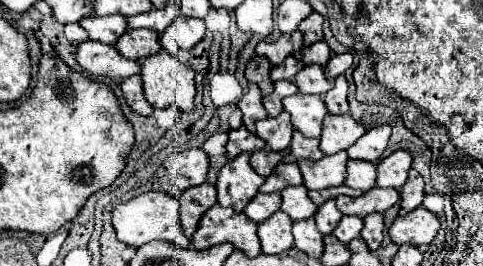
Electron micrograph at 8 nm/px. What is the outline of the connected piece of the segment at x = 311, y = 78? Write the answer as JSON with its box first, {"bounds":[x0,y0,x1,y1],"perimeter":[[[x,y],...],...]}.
{"bounds":[295,65,331,95],"perimeter":[[[305,65],[299,75],[295,75],[295,85],[301,93],[325,95],[331,89],[331,81],[325,79],[321,65]]]}

